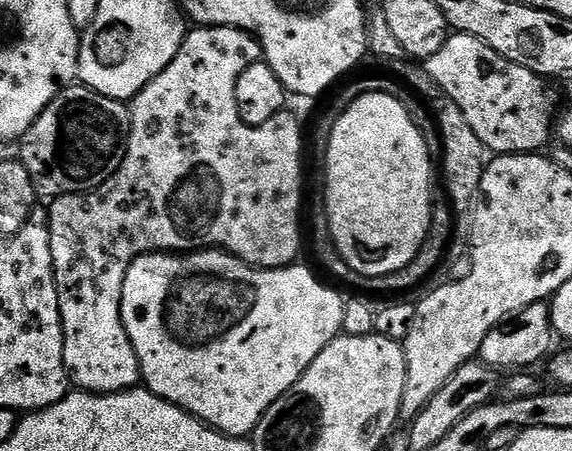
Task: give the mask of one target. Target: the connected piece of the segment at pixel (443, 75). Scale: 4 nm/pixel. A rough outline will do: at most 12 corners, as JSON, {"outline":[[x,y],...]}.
{"outline":[[480,37],[425,60],[487,152],[551,142],[547,80]]}

